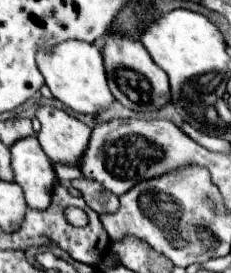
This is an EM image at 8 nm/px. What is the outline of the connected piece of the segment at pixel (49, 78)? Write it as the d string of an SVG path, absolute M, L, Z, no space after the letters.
M66 40L66 42L54 46L50 52L40 52L38 68L42 70L42 76L46 78L46 86L50 88L52 96L78 114L96 116L114 104L114 96L112 96L112 92L108 88L108 80L106 80L102 52L94 44Z

